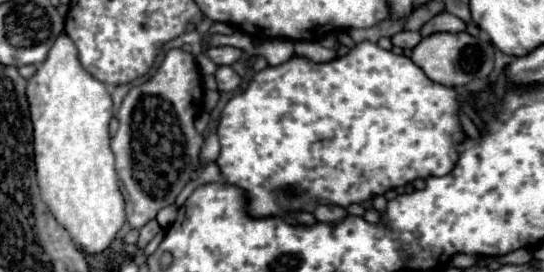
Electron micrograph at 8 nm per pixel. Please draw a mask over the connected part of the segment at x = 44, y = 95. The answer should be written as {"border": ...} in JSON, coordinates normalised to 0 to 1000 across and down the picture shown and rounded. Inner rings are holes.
{"border":[[[112,129],[94,173],[86,217],[72,239],[68,268],[50,298],[50,371],[61,445],[64,614],[75,732],[83,732],[83,754],[94,768],[105,820],[127,849],[131,879],[160,938],[178,938],[204,901],[230,820],[230,746],[211,636],[211,577],[200,540],[200,445],[208,430],[200,327],[149,246],[138,158],[123,129]]]}

